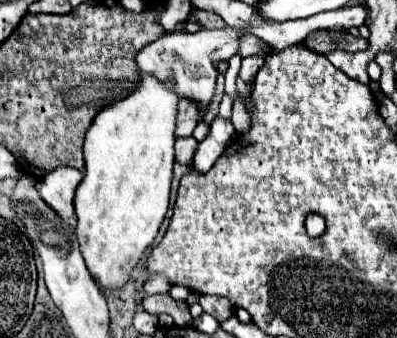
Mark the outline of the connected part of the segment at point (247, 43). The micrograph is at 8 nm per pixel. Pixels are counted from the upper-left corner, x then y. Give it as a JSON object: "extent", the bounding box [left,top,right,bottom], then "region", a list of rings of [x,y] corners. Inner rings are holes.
{"extent":[237,35,266,58],"region":[[[247,35],[242,38],[237,54],[242,58],[258,54],[265,55],[266,52],[264,48],[265,45],[263,40],[258,39],[258,37],[254,35]]]}

